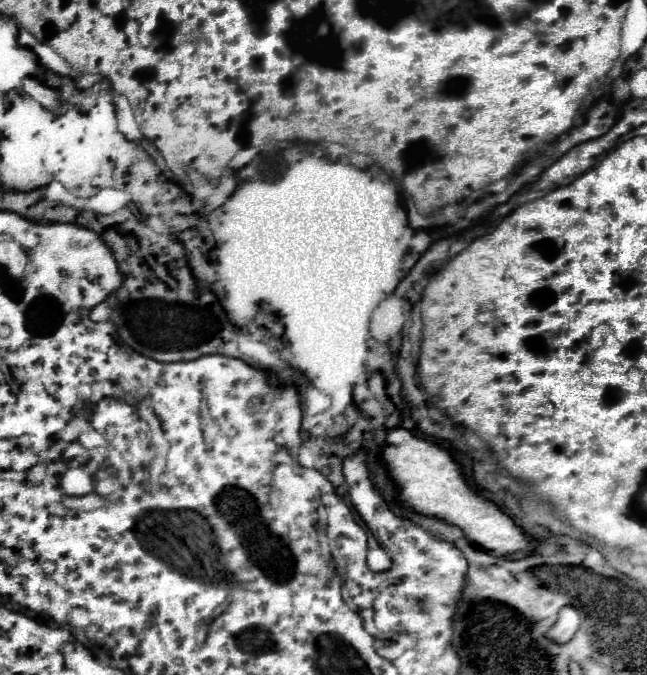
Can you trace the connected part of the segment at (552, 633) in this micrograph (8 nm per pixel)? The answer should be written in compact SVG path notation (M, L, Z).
M564 606L558 614L556 624L546 632L546 638L554 638L556 644L566 644L572 640L580 624L582 624L582 614L572 606Z

